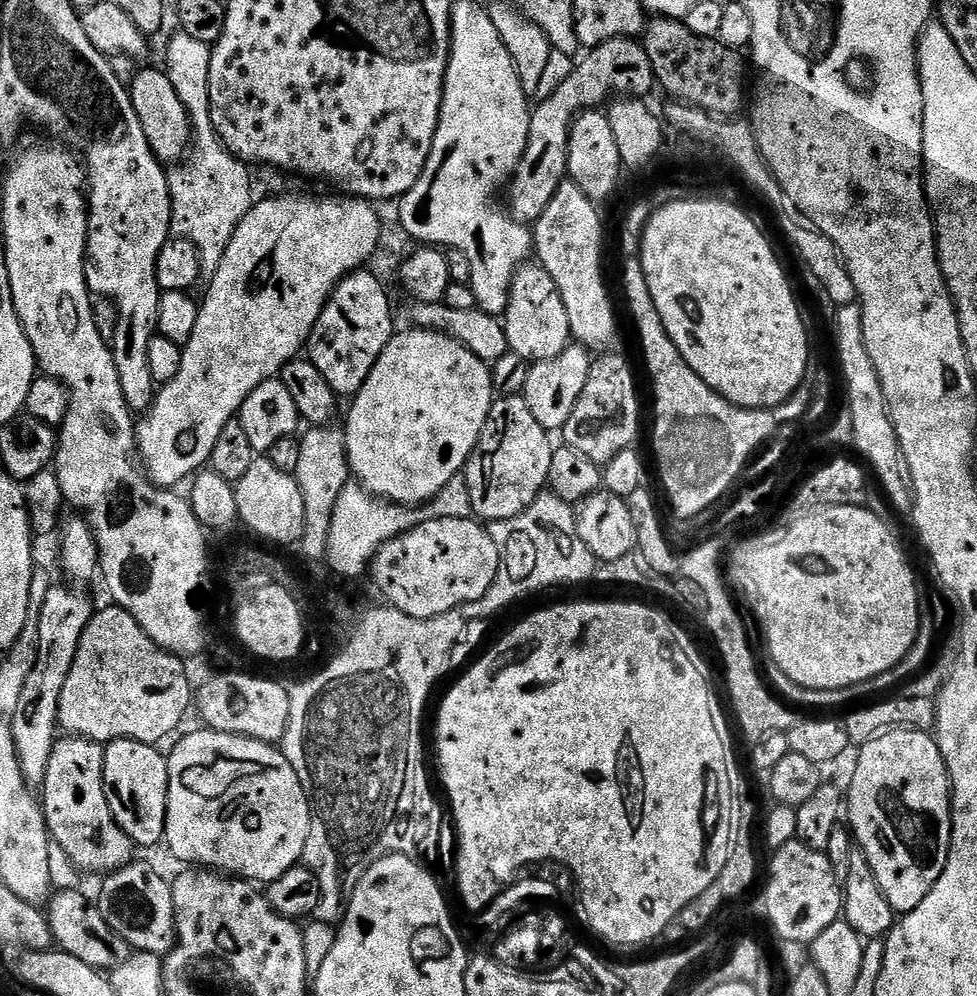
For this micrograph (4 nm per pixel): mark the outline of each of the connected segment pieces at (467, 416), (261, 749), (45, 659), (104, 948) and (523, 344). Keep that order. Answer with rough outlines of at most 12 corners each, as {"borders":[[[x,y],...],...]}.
{"borders":[[[393,335],[351,397],[351,475],[393,504],[465,471],[494,403],[454,338]],[[199,730],[167,753],[164,840],[260,886],[312,811],[279,747]],[[53,586],[37,660],[10,717],[24,783],[39,789],[60,691],[94,615],[83,587]],[[78,890],[48,902],[53,941],[99,970],[132,953]],[[539,262],[514,274],[502,323],[532,364],[572,340],[554,278]]]}

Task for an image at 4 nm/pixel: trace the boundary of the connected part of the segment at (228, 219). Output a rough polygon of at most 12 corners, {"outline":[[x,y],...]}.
{"outline":[[173,32],[166,71],[192,139],[167,169],[171,235],[215,270],[253,206],[210,106],[211,47]]}

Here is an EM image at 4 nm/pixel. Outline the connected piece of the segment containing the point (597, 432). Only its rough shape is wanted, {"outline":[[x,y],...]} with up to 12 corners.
{"outline":[[600,354],[562,433],[601,466],[640,432],[636,376]]}

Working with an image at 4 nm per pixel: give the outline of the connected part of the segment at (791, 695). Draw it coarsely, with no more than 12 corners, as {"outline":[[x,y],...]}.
{"outline":[[925,619],[914,646],[886,674],[842,690],[798,686],[778,666],[767,683],[792,706],[863,708],[895,693],[927,666],[936,624]]}

